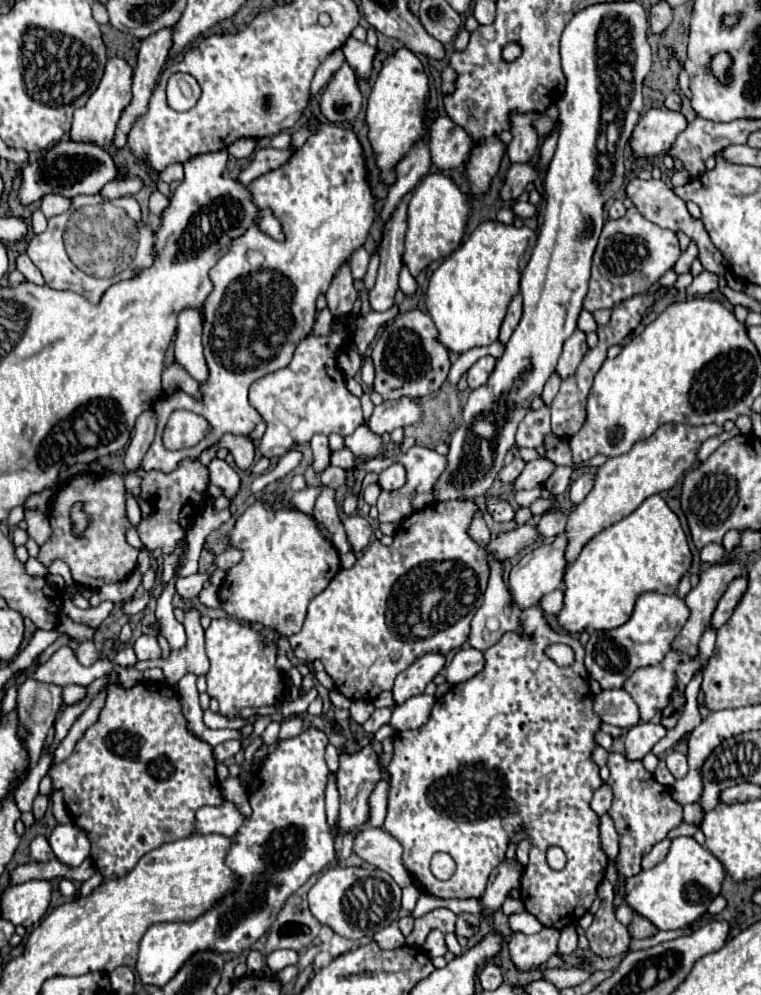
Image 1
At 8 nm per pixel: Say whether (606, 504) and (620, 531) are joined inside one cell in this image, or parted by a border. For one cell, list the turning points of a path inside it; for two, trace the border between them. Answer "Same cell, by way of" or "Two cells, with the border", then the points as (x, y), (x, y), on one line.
Two cells, with the border (583, 546), (605, 528), (609, 528), (609, 526), (619, 522), (625, 516), (629, 516), (631, 512), (634, 512), (648, 498)

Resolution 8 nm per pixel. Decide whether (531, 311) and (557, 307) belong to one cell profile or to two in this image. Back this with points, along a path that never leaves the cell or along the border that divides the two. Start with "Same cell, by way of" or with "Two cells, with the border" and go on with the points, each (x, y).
Same cell, by way of (541, 313), (544, 302)

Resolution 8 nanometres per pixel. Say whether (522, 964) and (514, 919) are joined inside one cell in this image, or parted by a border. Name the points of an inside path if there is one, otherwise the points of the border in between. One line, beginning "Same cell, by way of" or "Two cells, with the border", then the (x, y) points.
Two cells, with the border (514, 933), (520, 932), (523, 934), (533, 935), (538, 934), (541, 930), (543, 930), (544, 927)

